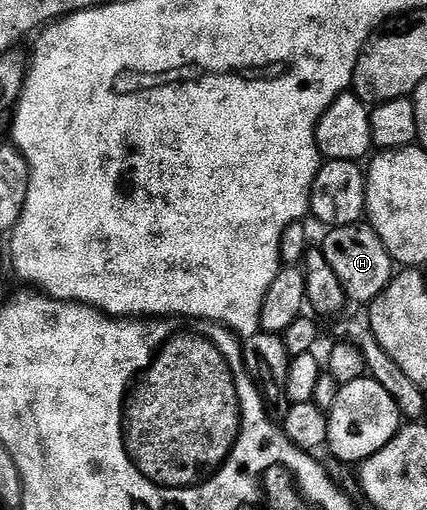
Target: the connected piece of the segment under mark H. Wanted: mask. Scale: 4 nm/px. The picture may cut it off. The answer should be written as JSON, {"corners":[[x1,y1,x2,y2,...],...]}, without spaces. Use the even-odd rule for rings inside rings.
{"corners":[[359,222,331,228,327,236,320,241,320,247,328,266,340,278,340,286,344,286,347,301,363,306,369,305,390,284,396,272,396,265,391,260,384,242,375,234,369,223]]}

